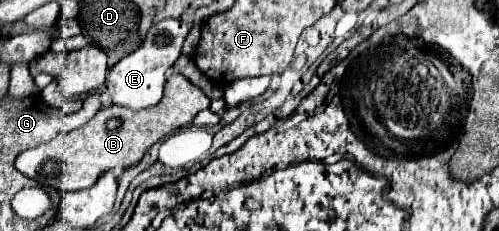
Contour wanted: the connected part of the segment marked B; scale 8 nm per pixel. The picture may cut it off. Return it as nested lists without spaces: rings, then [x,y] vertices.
[[[172,74],[166,82],[164,98],[160,104],[146,110],[130,110],[116,104],[106,106],[98,110],[88,124],[64,132],[48,144],[40,144],[32,150],[22,152],[16,158],[16,168],[22,174],[34,178],[36,182],[44,186],[54,186],[64,194],[84,190],[92,186],[92,182],[96,182],[96,178],[104,170],[128,168],[136,164],[152,144],[178,130],[180,126],[188,124],[194,114],[208,108],[208,104],[210,98],[200,88],[196,88],[182,74]]]

